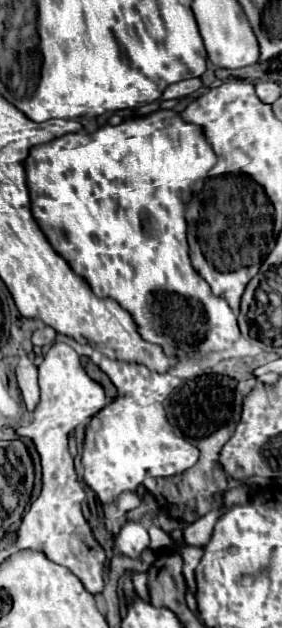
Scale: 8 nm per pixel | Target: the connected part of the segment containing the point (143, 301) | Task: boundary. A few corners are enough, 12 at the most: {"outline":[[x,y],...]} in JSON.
{"outline":[[159,109],[31,147],[31,213],[181,365],[237,317],[189,259],[217,163]]}

